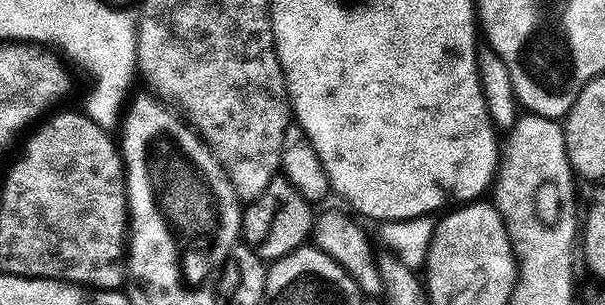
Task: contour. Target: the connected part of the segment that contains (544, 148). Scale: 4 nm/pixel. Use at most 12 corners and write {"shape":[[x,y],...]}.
{"shape":[[520,116],[493,204],[519,271],[577,263],[562,124]]}

